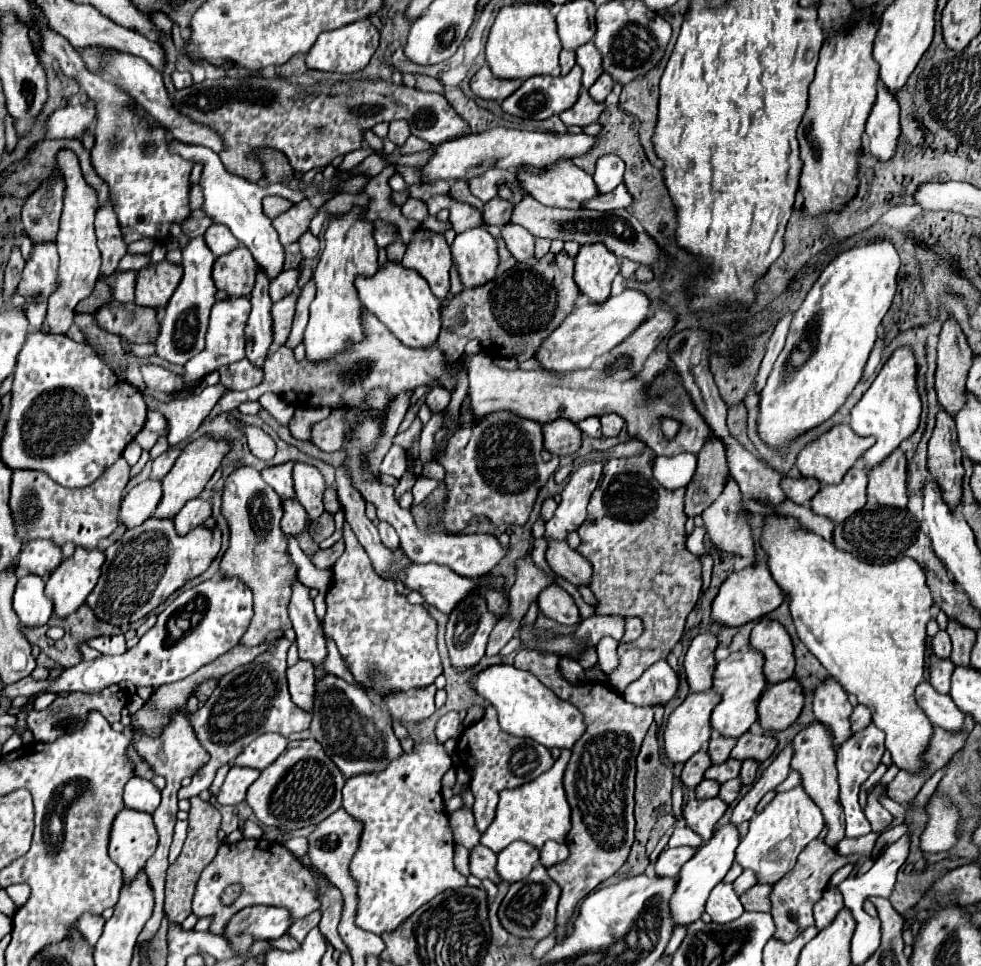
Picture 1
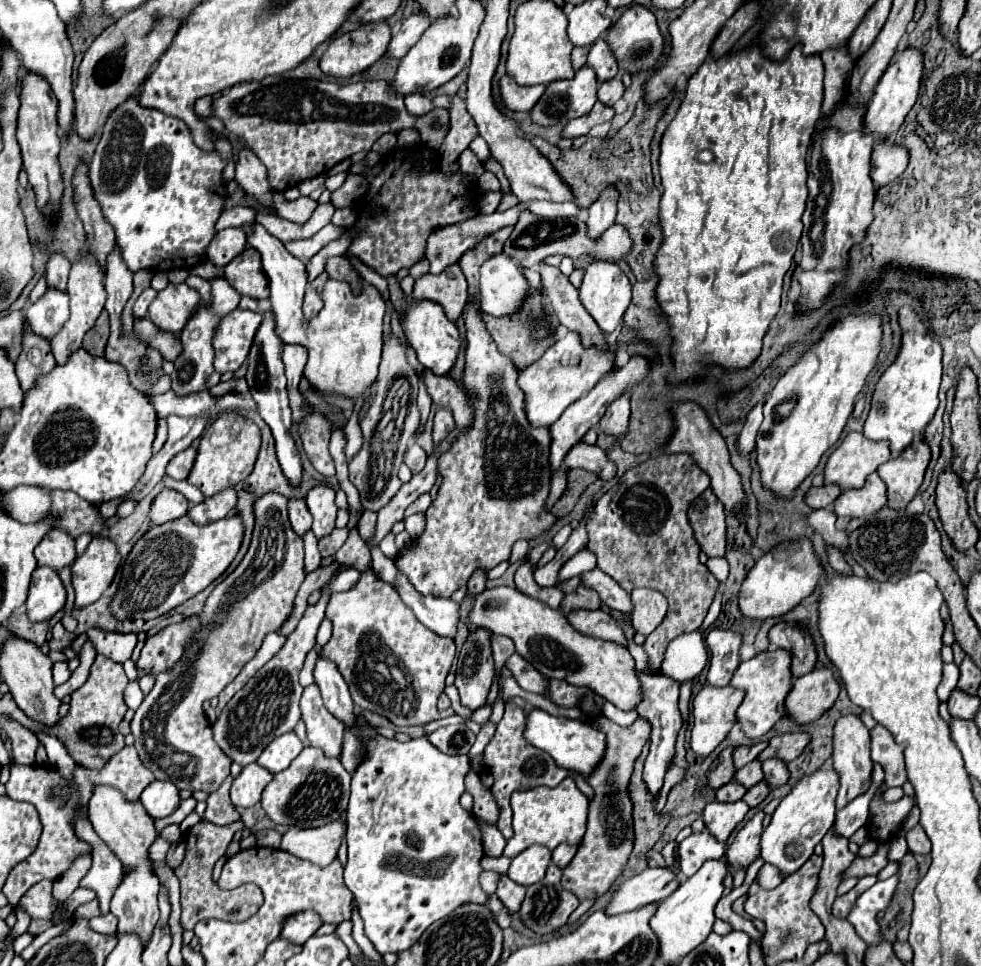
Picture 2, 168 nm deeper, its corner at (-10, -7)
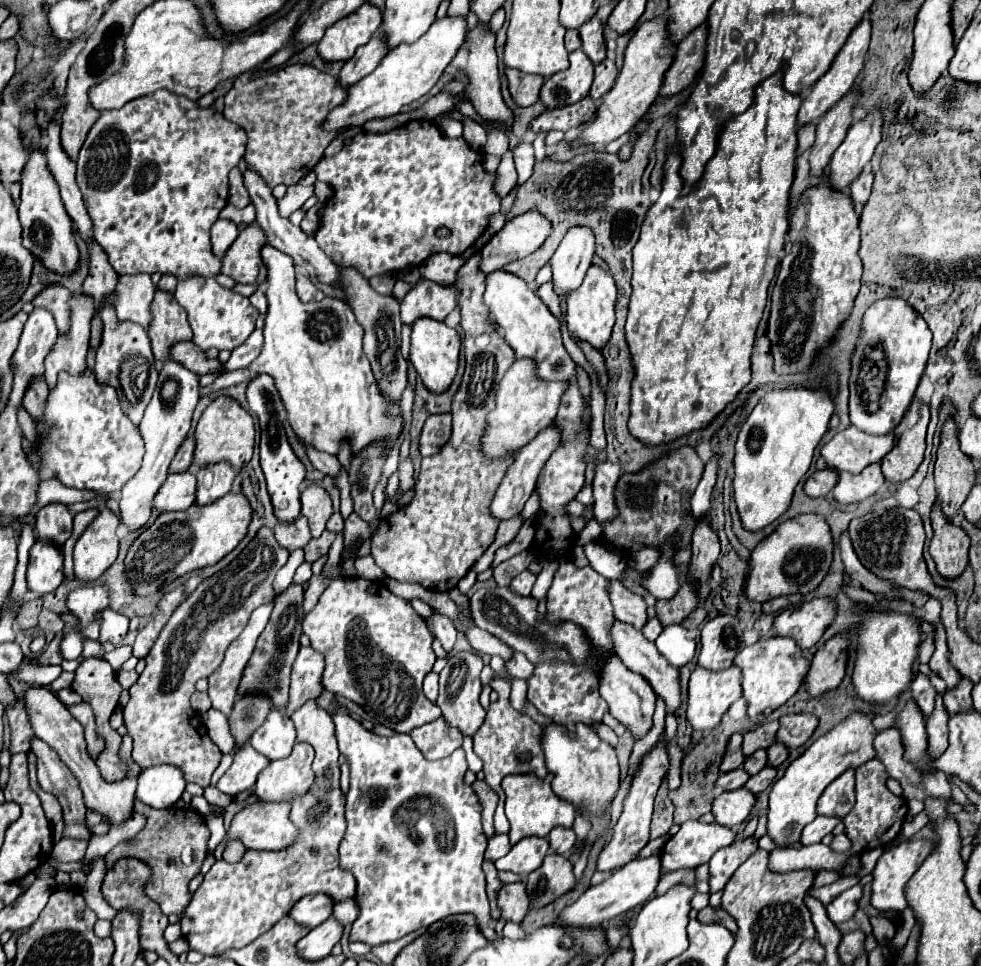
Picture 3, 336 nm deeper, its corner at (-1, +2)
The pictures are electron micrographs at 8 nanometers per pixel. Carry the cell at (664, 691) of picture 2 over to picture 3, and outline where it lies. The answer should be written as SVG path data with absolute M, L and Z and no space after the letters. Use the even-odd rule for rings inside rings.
M663 732L659 736L657 744L637 764L637 770L631 778L629 792L623 800L623 812L621 812L621 816L613 828L613 840L601 852L599 860L597 860L597 870L613 870L613 868L627 864L649 842L649 822L651 822L651 812L653 812L653 800L655 800L655 794L657 794L667 770L669 770L669 754L667 754L665 732Z

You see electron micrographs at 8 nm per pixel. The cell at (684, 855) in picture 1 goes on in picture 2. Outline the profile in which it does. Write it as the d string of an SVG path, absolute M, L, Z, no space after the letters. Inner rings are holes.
M644 869L642 873L626 879L608 901L606 909L610 915L640 909L650 903L658 903L672 895L678 887L678 877L670 869Z

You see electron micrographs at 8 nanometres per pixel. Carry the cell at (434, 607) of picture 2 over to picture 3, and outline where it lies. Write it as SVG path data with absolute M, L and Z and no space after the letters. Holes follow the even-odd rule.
M431 608L431 614L427 616L427 624L431 626L435 638L437 638L437 640L443 644L443 648L449 652L449 650L453 648L455 636L457 636L457 630L455 630L453 622L447 620L445 614L441 614L441 612L437 612L435 608Z

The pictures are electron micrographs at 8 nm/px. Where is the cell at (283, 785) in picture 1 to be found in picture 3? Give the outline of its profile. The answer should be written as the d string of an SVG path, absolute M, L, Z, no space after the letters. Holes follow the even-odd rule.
M297 742L287 758L271 762L259 774L255 794L265 802L291 802L297 796L305 796L315 784L311 762L313 748L305 742Z

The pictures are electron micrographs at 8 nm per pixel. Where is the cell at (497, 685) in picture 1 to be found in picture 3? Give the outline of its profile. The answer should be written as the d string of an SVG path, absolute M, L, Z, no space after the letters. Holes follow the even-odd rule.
M547 724L541 730L541 748L545 752L547 770L551 774L555 774L553 792L557 796L569 800L573 806L581 808L583 812L601 814L605 810L605 806L613 800L615 792L619 790L619 764L617 764L617 756L615 756L613 746L609 742L601 740L597 736L597 732L593 728L589 728L587 724L577 724L573 732L567 726L563 726L563 724Z

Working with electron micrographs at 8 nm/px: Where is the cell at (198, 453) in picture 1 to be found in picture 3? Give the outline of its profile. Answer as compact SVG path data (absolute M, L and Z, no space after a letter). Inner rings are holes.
M219 396L213 400L205 412L201 414L197 428L195 428L195 454L193 454L193 464L191 468L201 468L205 464L215 464L215 462L229 462L235 470L239 470L243 464L251 460L253 454L253 444L255 444L255 424L253 418L233 400Z

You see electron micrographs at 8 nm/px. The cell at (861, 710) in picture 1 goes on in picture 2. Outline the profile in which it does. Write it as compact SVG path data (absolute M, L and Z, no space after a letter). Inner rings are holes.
M876 725L872 731L872 761L884 769L884 781L888 787L902 787L908 781L904 769L904 749L896 745L890 737L890 731L882 725Z

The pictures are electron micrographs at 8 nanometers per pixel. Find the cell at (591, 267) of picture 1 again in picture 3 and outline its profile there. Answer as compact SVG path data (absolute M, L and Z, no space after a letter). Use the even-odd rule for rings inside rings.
M593 264L587 270L587 276L583 284L573 290L567 298L567 328L571 336L577 336L585 342L589 342L595 348L603 348L603 344L611 336L611 328L615 324L615 300L617 300L617 286L613 276L603 270L601 266Z

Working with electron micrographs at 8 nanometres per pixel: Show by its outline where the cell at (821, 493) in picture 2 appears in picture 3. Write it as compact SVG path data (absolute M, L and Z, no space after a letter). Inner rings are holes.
M825 468L825 470L817 470L815 474L811 474L805 480L803 490L807 496L817 498L817 496L827 496L835 484L837 484L837 472L833 472L831 468Z

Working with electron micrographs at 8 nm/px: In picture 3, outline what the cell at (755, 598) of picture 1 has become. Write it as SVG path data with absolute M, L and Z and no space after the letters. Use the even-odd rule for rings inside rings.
M817 514L795 516L795 518L779 524L773 534L769 534L767 538L763 538L755 546L755 550L751 552L751 558L749 558L747 578L745 578L745 584L743 584L743 592L745 592L745 596L749 600L761 602L761 604L767 602L767 600L773 600L777 596L785 596L785 594L795 594L795 592L809 594L825 578L825 574L827 574L827 570L831 566L831 560L833 560L833 540L831 540L827 522L821 516L817 516Z

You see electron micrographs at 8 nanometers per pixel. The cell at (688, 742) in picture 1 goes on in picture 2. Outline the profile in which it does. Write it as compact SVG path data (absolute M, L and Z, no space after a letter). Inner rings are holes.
M704 685L702 691L694 697L694 727L692 727L692 737L690 737L690 747L696 755L708 757L730 733L730 729L736 723L736 709L740 707L744 699L744 689L736 689L732 685L726 687L712 687Z

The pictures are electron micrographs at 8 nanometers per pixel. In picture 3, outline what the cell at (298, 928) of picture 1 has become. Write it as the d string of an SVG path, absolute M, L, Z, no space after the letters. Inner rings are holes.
M354 898L344 900L334 905L332 915L343 926L352 924L359 915L359 909Z

